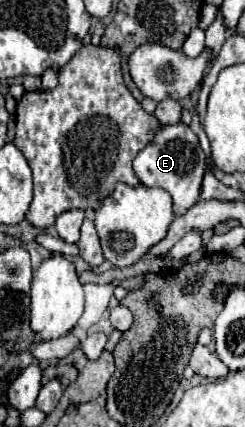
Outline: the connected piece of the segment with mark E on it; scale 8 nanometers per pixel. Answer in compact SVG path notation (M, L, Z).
M182 122L162 126L152 138L152 142L144 150L140 150L140 154L134 158L134 172L138 180L144 186L164 188L172 196L172 210L176 216L182 216L200 198L204 166L206 166L206 154L200 148L198 136Z

